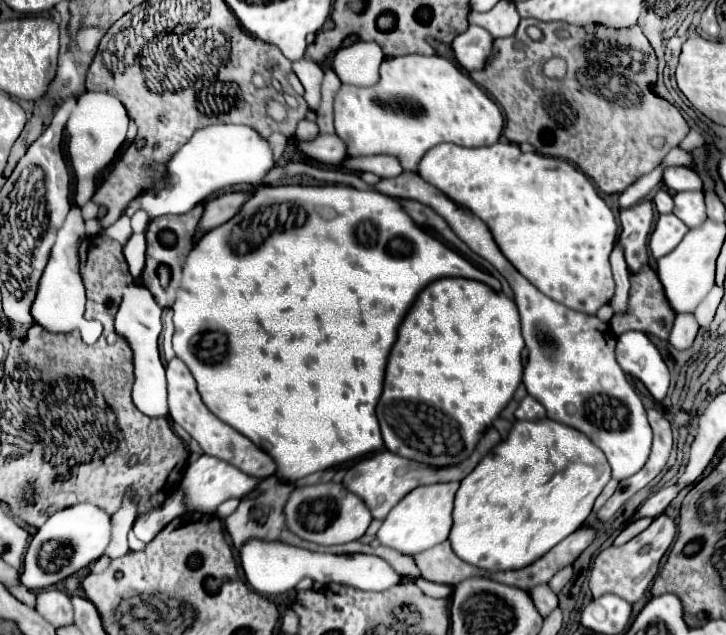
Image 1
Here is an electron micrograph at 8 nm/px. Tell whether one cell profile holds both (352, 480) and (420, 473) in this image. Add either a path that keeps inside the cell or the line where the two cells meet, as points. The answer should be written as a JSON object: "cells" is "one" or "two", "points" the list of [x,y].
{"cells":"one","points":[[393,465]]}

